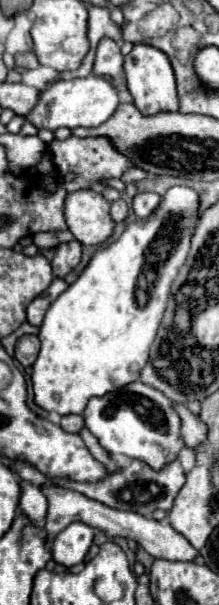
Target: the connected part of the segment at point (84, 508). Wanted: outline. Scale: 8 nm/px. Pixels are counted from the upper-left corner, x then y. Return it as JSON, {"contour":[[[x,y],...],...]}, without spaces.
{"contour":[[[40,485],[42,493],[48,499],[48,511],[46,511],[46,525],[44,531],[48,535],[48,543],[52,543],[52,539],[70,523],[74,521],[82,521],[86,525],[92,525],[94,529],[104,531],[108,537],[126,537],[126,539],[134,539],[142,549],[146,549],[152,557],[164,557],[168,561],[192,561],[194,557],[198,557],[198,551],[192,549],[192,545],[188,545],[188,541],[184,541],[184,537],[180,537],[180,533],[176,533],[176,529],[172,529],[172,525],[168,521],[156,521],[150,517],[144,517],[140,513],[132,513],[132,511],[120,511],[120,509],[112,509],[100,501],[94,501],[74,489],[66,489],[60,485]]]}

